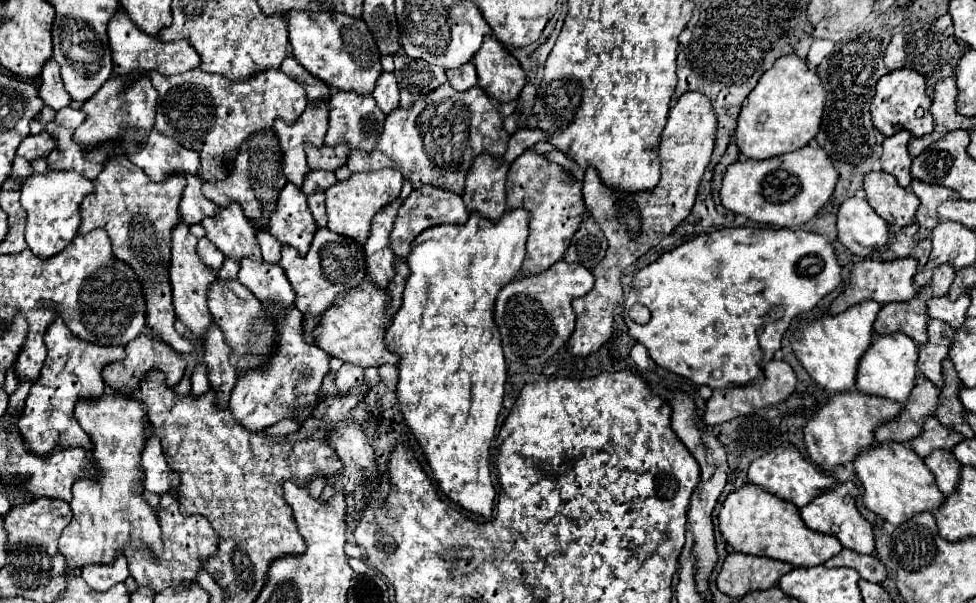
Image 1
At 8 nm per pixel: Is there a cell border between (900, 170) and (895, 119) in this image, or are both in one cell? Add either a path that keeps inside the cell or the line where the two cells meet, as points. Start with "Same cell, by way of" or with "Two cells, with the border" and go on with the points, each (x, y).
Two cells, with the border (886, 138), (890, 137), (891, 135), (896, 135), (899, 131), (904, 130), (908, 131), (912, 136)

